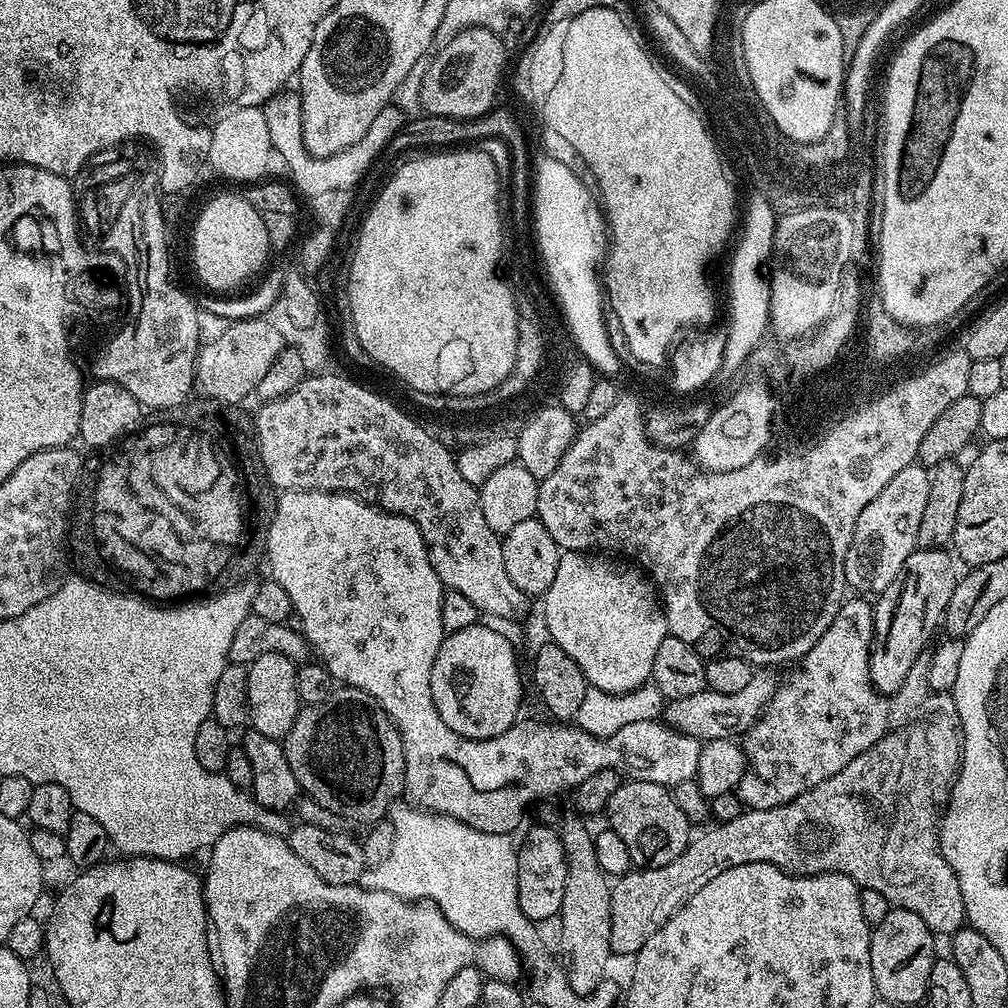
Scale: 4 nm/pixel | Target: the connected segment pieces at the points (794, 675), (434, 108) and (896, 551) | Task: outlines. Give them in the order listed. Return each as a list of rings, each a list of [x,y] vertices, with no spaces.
[[[856,598],[860,600],[848,600],[836,612],[836,617],[832,621],[827,621],[824,633],[818,638],[818,642],[814,642],[811,650],[802,657],[798,666],[788,676],[788,681],[781,683],[777,687],[776,692],[772,696],[772,700],[766,707],[761,716],[754,722],[754,726],[745,732],[742,737],[742,747],[744,750],[744,773],[740,778],[740,787],[738,795],[741,802],[752,810],[770,810],[774,806],[782,806],[786,802],[790,802],[794,798],[798,798],[802,794],[806,794],[814,786],[818,786],[822,782],[826,782],[826,778],[834,778],[834,774],[838,774],[838,770],[842,770],[842,766],[846,766],[850,762],[854,762],[854,758],[858,758],[858,754],[862,754],[866,750],[870,750],[870,746],[874,746],[889,731],[888,723],[888,705],[889,697],[885,693],[880,692],[872,685],[870,678],[870,666],[868,661],[871,657],[874,647],[874,639],[872,635],[876,632],[876,620],[872,617],[872,608],[867,604],[867,599]]]
[[[467,28],[439,49],[428,60],[428,69],[420,83],[420,107],[429,116],[454,116],[471,120],[493,111],[500,75],[504,72],[504,44],[489,28]]]
[[[919,462],[898,470],[882,494],[858,514],[842,573],[842,579],[860,591],[857,593],[884,592],[901,579],[906,558],[918,547],[918,526],[922,526],[922,510],[926,510],[926,498],[930,496],[929,475],[929,469]]]

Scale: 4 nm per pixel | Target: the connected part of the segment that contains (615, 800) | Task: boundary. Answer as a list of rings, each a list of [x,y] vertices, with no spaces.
[[[625,779],[616,787],[606,809],[607,827],[630,850],[630,858],[636,868],[657,868],[674,862],[682,850],[686,850],[690,839],[690,823],[679,809],[673,793],[661,784]]]

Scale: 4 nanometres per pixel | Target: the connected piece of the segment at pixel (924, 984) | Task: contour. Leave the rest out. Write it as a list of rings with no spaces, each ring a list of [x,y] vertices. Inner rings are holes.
[[[889,907],[886,918],[872,928],[870,970],[874,970],[876,995],[888,1004],[916,1004],[928,994],[930,970],[938,959],[937,937],[914,910]]]

